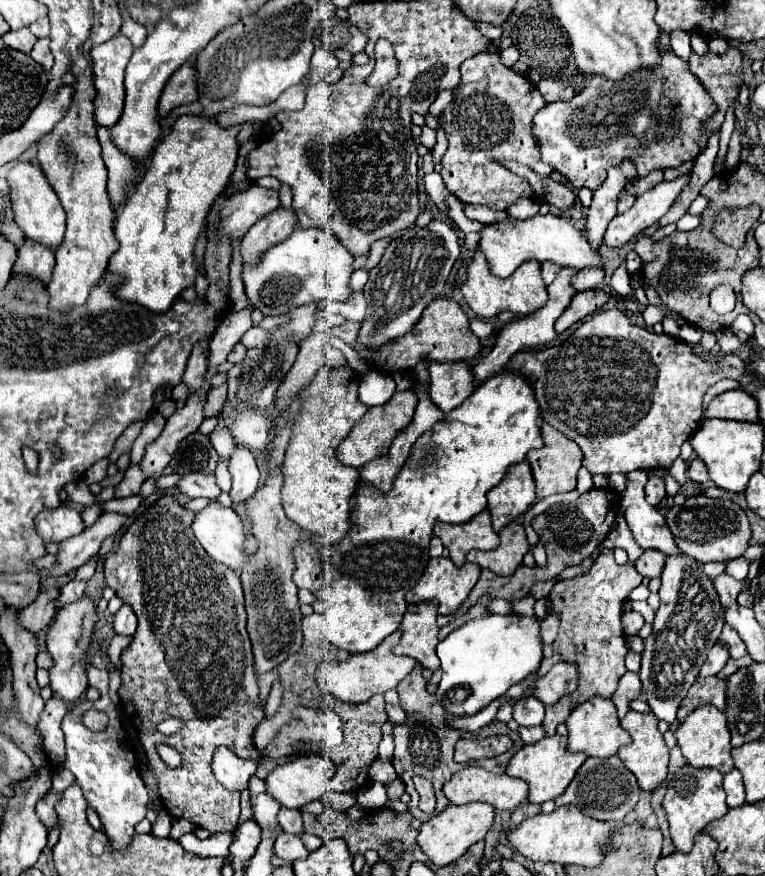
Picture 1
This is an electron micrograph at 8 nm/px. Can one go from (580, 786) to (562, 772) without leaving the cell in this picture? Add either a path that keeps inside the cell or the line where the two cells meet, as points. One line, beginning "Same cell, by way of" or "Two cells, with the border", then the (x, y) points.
Two cells, with the border (552, 799), (560, 797), (560, 794), (563, 794), (568, 789), (570, 782), (575, 778), (576, 772), (587, 760), (587, 757)

